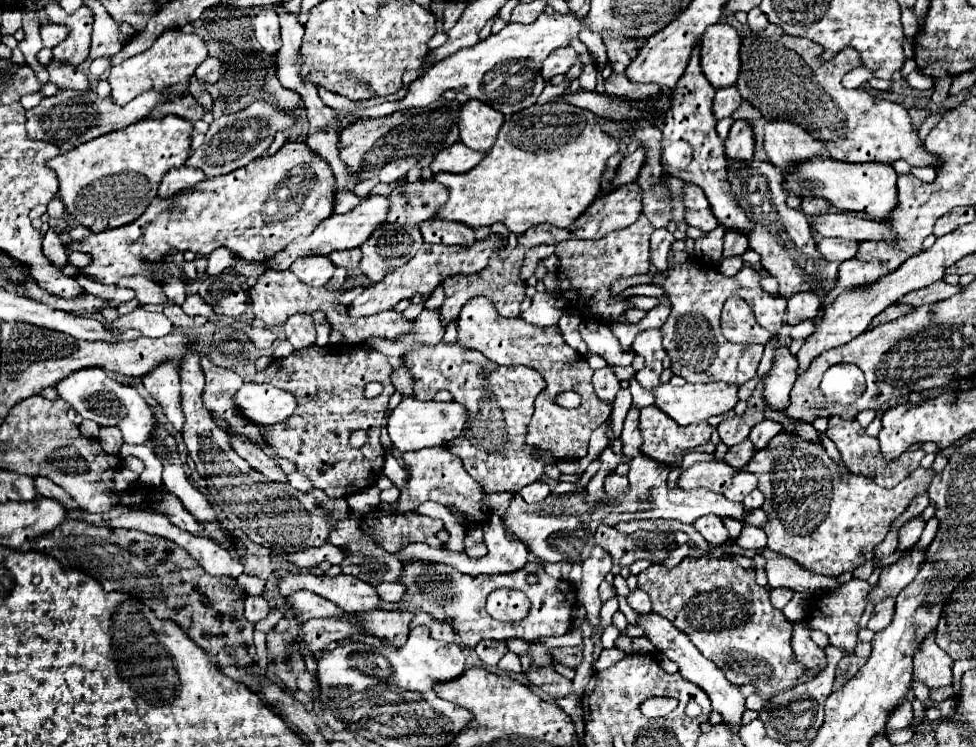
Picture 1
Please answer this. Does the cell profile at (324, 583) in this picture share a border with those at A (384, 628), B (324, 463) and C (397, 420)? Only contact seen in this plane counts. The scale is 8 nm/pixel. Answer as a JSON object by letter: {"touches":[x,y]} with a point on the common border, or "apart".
{"A":{"touches":[369,610]},"B":"apart","C":"apart"}

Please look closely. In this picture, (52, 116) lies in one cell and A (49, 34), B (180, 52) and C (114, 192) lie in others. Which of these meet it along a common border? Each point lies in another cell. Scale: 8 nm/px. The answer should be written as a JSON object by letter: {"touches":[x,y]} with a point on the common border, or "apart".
{"A":"apart","B":{"touches":[140,94]},"C":{"touches":[105,134]}}

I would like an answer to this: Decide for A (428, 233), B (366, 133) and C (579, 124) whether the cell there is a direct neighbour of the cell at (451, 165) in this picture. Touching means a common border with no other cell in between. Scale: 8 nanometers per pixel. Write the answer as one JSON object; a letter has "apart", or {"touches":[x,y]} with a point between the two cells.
{"A":"apart","B":{"touches":[447,147]},"C":{"touches":[462,172]}}

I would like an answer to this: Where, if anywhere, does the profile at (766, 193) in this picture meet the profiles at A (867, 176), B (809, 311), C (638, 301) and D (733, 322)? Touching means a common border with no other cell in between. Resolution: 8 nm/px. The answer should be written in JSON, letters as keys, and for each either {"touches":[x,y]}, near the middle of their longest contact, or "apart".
{"A":{"touches":[784,185]},"B":{"touches":[803,291]},"C":"apart","D":"apart"}

